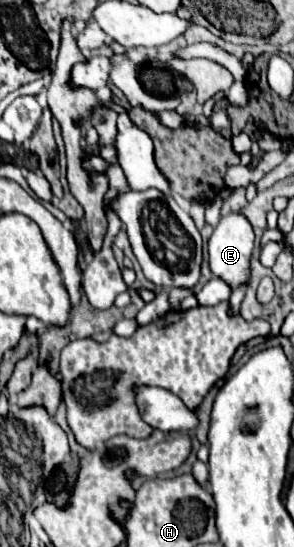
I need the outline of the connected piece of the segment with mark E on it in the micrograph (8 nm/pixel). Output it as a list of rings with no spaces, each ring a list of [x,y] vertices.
[[[231,212],[221,218],[213,236],[209,238],[209,266],[215,278],[221,278],[229,288],[249,284],[251,278],[251,252],[253,252],[253,228],[245,216]]]

